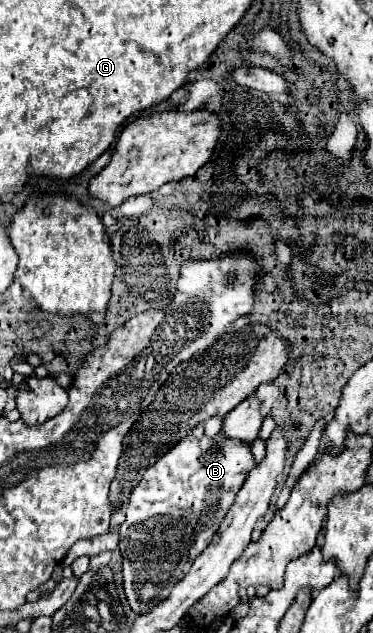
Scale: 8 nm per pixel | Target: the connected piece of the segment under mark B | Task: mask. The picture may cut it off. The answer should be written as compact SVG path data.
M189 434L179 444L175 444L165 456L161 456L153 466L145 470L141 482L131 490L131 500L125 510L127 520L119 526L121 532L119 550L123 556L125 594L135 614L149 612L153 604L165 600L165 596L169 596L171 588L181 580L181 576L189 572L193 560L207 548L221 520L231 510L235 496L241 490L241 484L245 482L253 466L255 466L255 458L247 442L233 440L225 434L217 434L213 438L209 436L195 438L193 434Z

